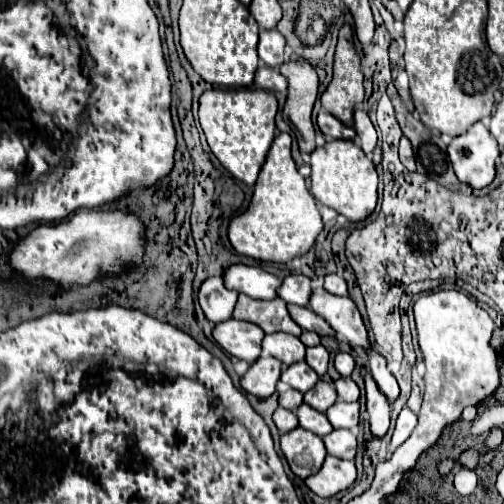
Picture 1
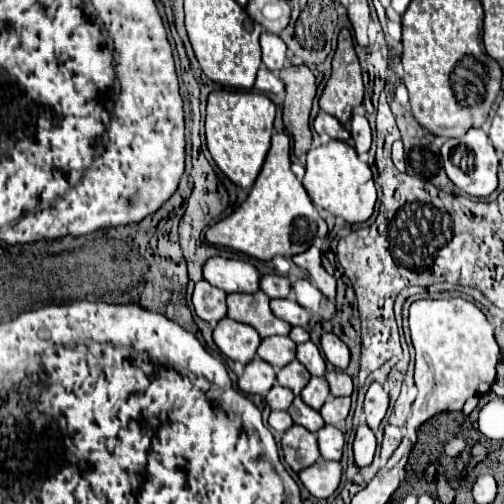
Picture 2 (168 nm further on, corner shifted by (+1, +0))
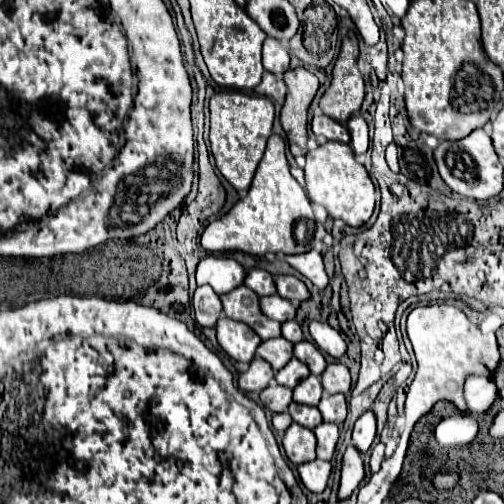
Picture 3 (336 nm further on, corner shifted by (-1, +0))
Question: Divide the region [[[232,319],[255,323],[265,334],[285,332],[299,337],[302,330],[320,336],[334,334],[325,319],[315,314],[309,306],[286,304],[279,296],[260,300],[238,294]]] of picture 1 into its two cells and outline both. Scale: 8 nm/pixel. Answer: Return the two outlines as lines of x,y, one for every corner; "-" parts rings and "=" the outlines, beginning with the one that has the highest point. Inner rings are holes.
238,294
232,319
255,323
265,334
285,332
299,337
302,332
301,327
297,326
297,323
289,315
287,304
279,296
260,300
=
287,304
287,311
302,330
312,331
320,336
334,334
332,327
325,322
325,319
315,314
309,306

